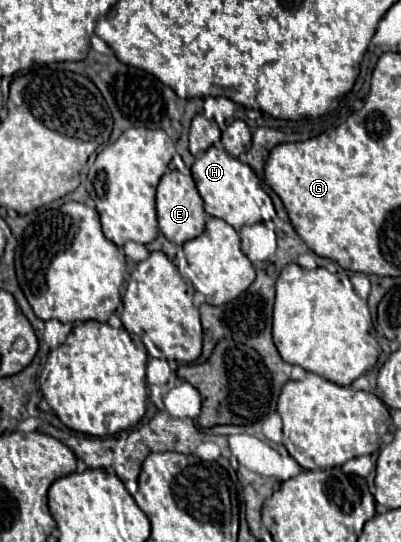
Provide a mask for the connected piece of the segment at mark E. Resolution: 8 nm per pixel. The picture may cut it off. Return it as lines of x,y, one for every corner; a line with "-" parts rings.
168,171
162,175
162,179
156,187
156,211
158,211
160,232
164,233
164,237
168,241
172,241
176,245
190,241
204,231
206,211
204,211
202,197
198,195
194,179
188,175
182,175
180,171

